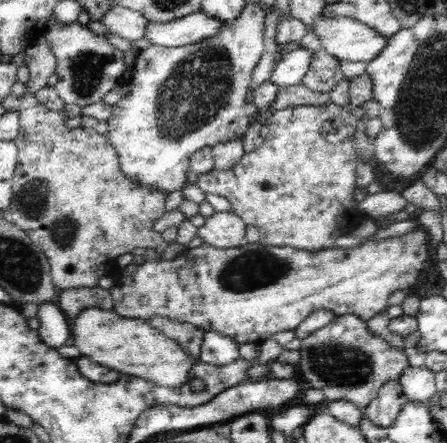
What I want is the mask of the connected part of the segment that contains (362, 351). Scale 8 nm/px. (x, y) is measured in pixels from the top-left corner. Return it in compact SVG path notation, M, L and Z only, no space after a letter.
M338 315L332 323L304 337L302 342L302 359L298 363L298 371L304 377L304 381L310 385L310 389L320 389L328 402L352 402L356 407L365 408L378 394L380 387L391 379L398 380L402 371L408 369L409 357L396 347L388 345L382 337L374 337L366 329L366 320L357 315Z

